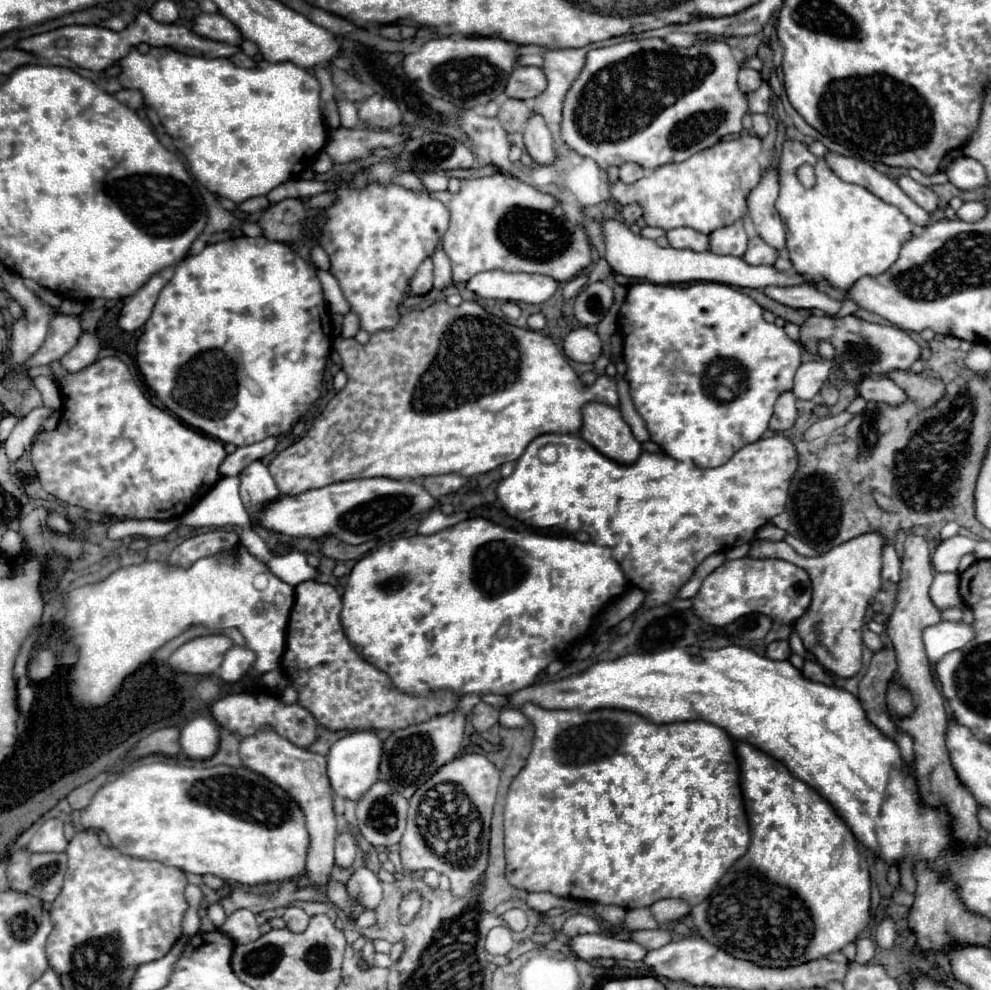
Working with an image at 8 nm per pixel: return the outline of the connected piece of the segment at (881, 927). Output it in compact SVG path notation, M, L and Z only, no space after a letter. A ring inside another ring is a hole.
M885 917L879 925L877 925L877 931L875 931L875 941L881 949L891 949L895 945L895 937L897 937L897 931L895 931L895 921L891 917Z

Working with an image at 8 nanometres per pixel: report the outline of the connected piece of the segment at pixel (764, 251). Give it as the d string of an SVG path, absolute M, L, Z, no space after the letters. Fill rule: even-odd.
M751 237L749 239L749 247L747 247L747 253L745 253L745 261L749 265L773 265L777 261L781 253L777 249L773 249L771 245L767 245L763 239L759 237Z

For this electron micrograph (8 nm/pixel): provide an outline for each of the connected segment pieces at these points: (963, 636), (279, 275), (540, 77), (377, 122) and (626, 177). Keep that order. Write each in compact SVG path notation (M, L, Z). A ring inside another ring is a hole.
M939 621L937 625L925 627L923 629L923 643L925 643L925 651L931 663L937 663L943 655L965 647L971 639L973 639L973 629L959 621L959 623L951 623L951 621Z
M237 237L229 241L219 241L207 245L199 255L191 255L183 259L179 265L175 265L175 273L159 293L153 313L145 323L145 331L137 341L137 365L145 377L145 383L157 393L163 405L169 411L173 411L181 421L185 421L195 429L201 429L211 437L217 437L223 443L233 443L237 447L251 445L263 441L265 437L287 433L293 427L293 423L297 423L319 399L325 363L331 351L331 337L323 331L323 311L325 311L323 289L315 275L315 267L303 261L285 243L269 241L265 237Z
M515 67L507 81L505 95L513 99L533 99L547 87L547 77L539 67Z
M373 95L359 105L359 119L375 129L391 129L401 123L399 107L393 99L383 95Z
M623 163L623 165L619 167L619 179L621 179L623 183L635 183L635 181L639 181L643 175L645 175L645 169L639 167L637 163Z

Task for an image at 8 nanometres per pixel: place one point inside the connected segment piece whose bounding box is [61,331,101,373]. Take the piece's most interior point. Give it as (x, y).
(85, 351)

